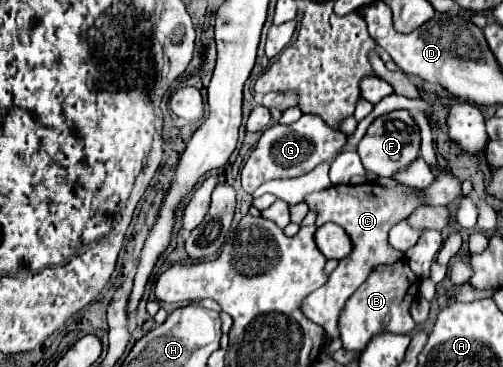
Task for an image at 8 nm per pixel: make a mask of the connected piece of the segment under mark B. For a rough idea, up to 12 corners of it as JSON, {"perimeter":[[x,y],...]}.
{"perimeter":[[405,261],[379,265],[347,301],[343,347],[381,331],[411,333],[419,277]]}

